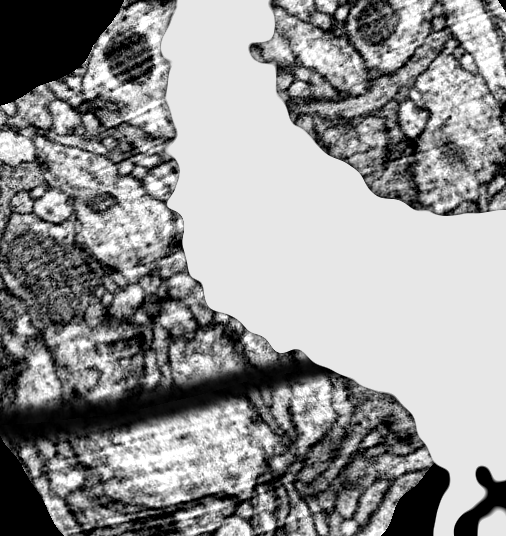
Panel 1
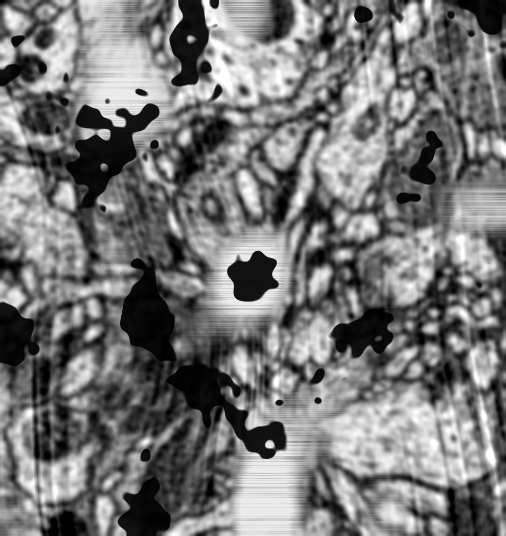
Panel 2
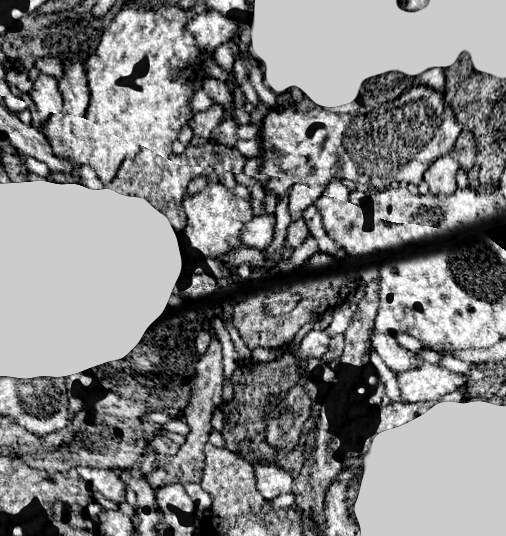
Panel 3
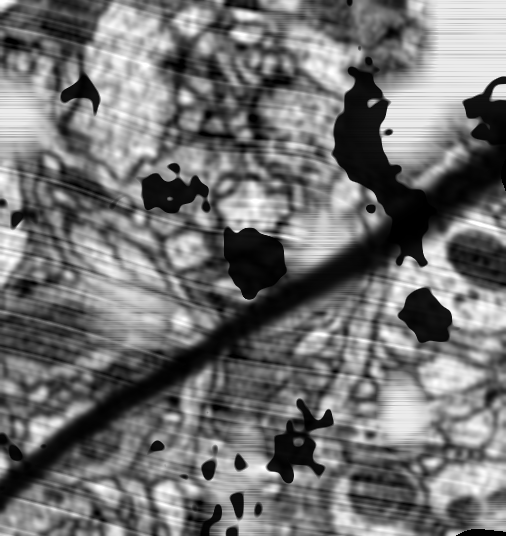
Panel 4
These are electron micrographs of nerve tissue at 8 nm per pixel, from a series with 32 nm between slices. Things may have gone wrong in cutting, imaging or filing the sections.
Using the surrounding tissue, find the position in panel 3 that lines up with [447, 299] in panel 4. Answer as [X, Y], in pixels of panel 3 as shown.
[445, 314]

